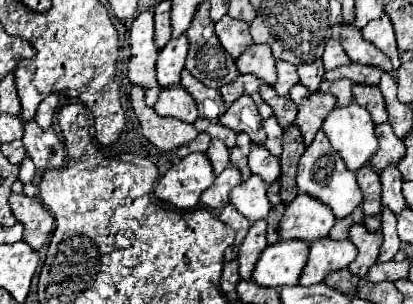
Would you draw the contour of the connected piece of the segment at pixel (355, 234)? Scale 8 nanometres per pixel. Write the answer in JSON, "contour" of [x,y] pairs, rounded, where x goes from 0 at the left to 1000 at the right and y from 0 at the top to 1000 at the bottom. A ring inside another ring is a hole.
{"contour":[[[852,740],[847,760],[847,793],[867,813],[867,845],[847,865],[847,891],[867,911],[886,911],[886,891],[901,865],[915,852],[915,819],[925,806],[925,766],[896,766],[881,740]]]}

